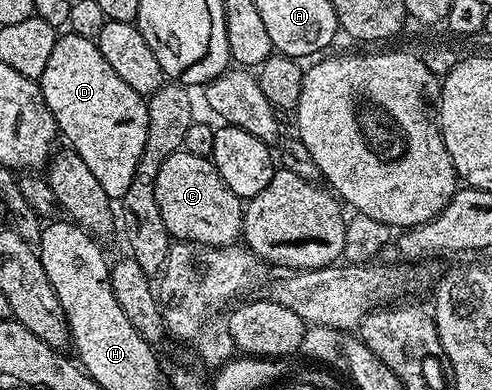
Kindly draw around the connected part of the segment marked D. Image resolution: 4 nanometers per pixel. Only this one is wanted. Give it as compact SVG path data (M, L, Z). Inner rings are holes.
M66 32L59 37L52 57L40 79L46 106L58 125L58 133L67 138L69 149L75 150L88 164L88 172L96 176L100 188L111 200L121 200L136 176L136 164L144 152L148 132L147 99L132 92L116 72L100 56L97 41Z

